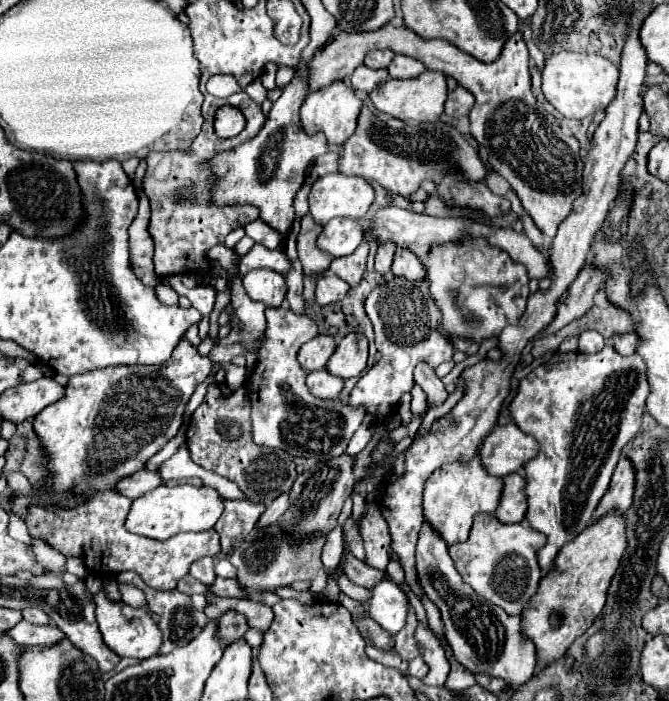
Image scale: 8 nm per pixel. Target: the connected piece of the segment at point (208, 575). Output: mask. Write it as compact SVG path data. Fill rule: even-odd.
M201 557L201 559L197 559L197 561L191 565L189 575L193 575L195 579L199 579L199 581L205 583L205 585L211 585L211 583L215 581L213 567L215 567L215 559L213 559L213 557Z

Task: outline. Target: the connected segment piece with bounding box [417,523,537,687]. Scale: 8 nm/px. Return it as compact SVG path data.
M423 523L421 537L417 543L417 573L425 595L439 607L445 623L445 637L453 647L455 657L471 673L489 673L505 679L511 685L523 685L533 677L535 671L535 645L523 637L521 619L507 615L501 607L477 597L469 585L461 581L461 575L453 567L445 541Z

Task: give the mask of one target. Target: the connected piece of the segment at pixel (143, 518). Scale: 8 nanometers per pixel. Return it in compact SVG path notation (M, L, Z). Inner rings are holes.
M159 485L153 491L145 493L143 497L135 499L131 505L131 511L127 515L127 531L157 539L157 541L167 541L177 533L183 531L207 531L213 529L217 519L223 513L223 499L215 489L209 487L191 487L191 485Z

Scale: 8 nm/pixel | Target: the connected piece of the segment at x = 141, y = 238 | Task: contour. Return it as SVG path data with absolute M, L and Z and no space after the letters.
M137 191L137 195L139 195L139 213L129 227L129 251L133 265L137 265L137 277L143 283L155 287L159 283L159 277L153 271L153 241L147 233L149 201L143 191Z

